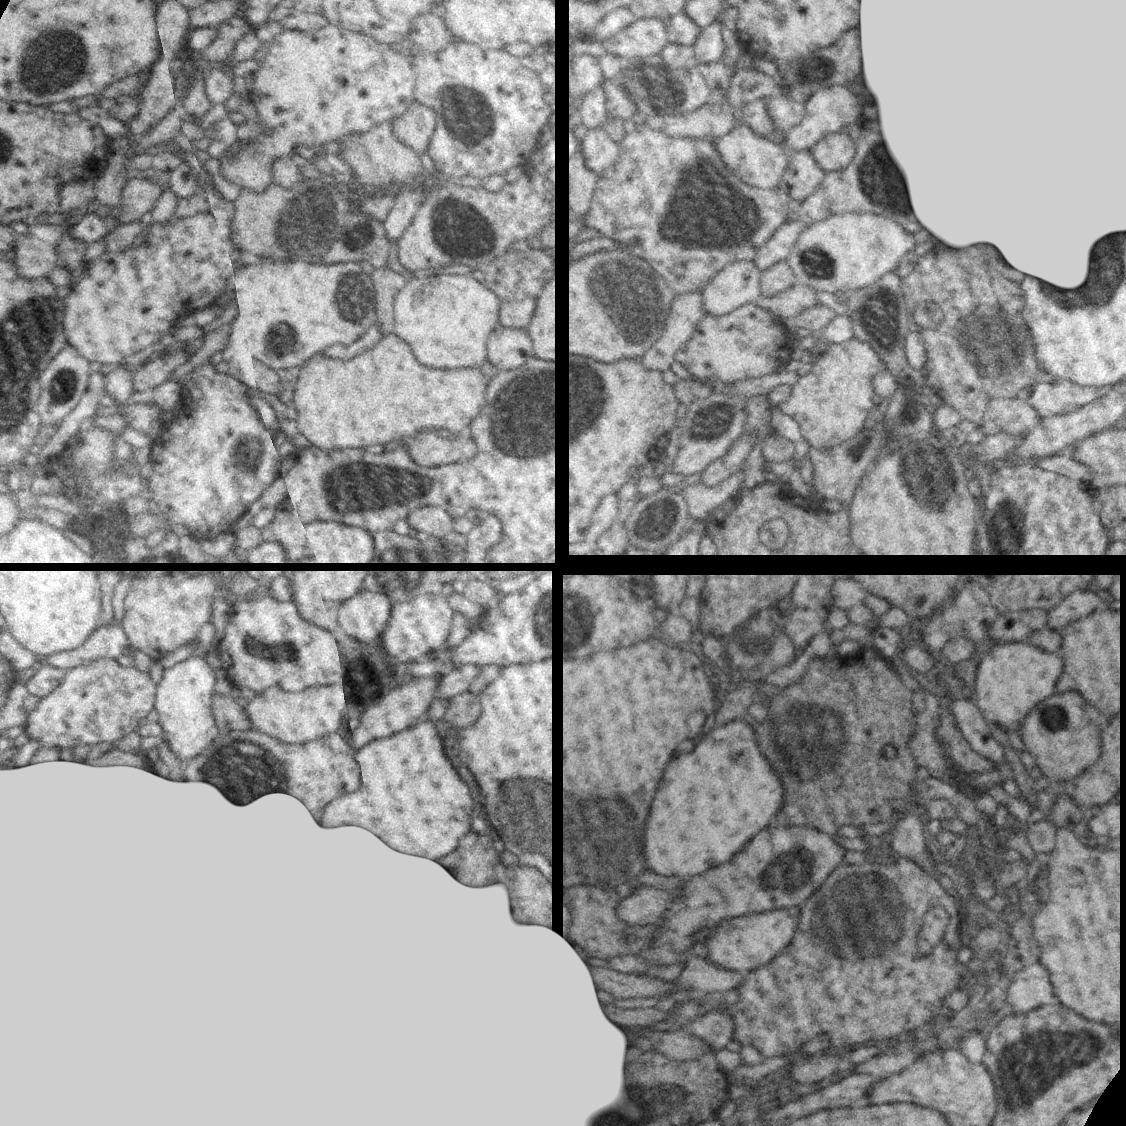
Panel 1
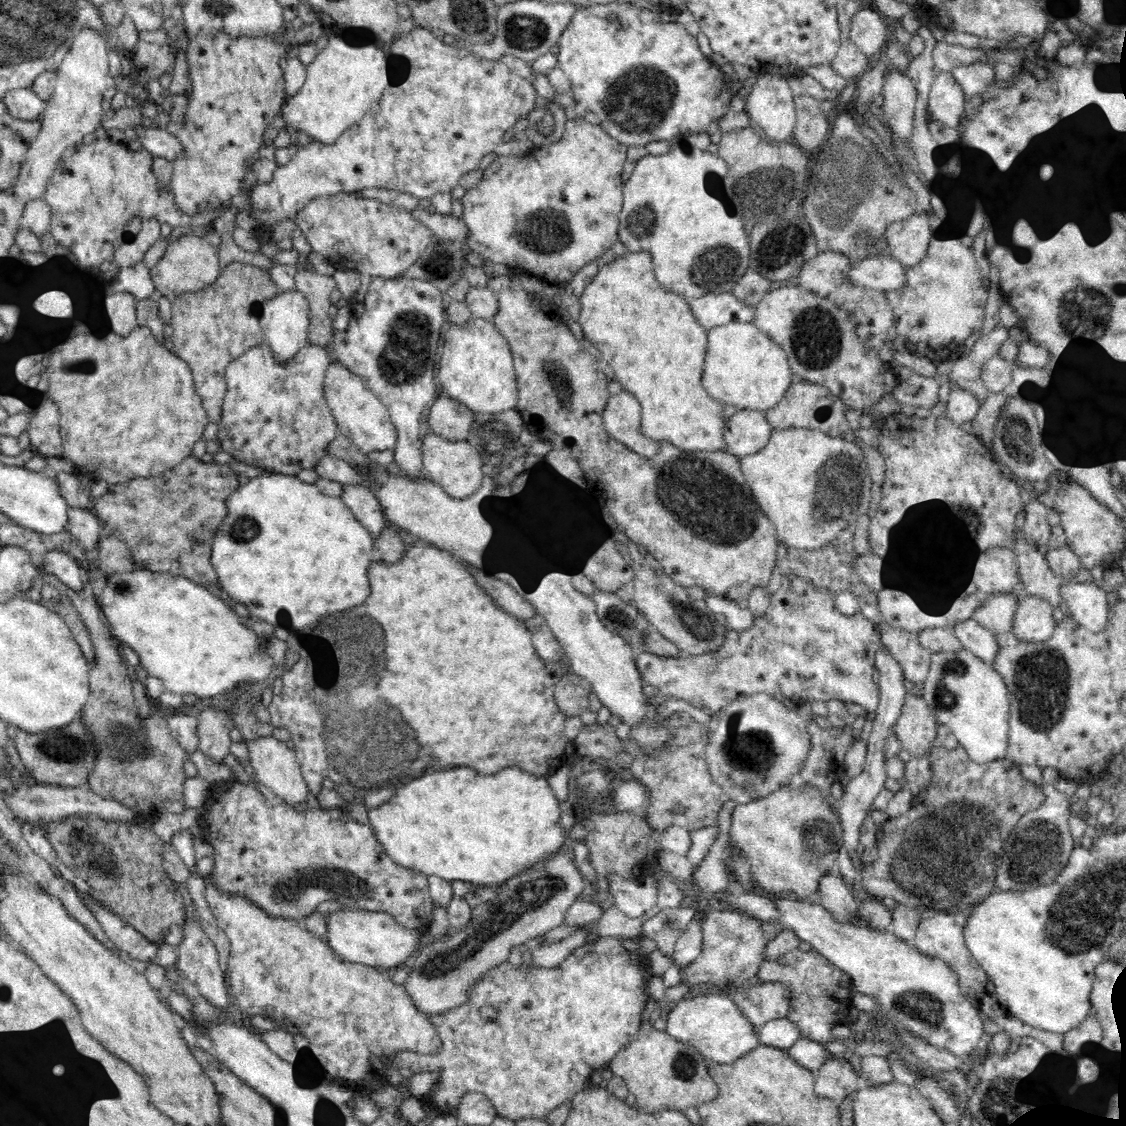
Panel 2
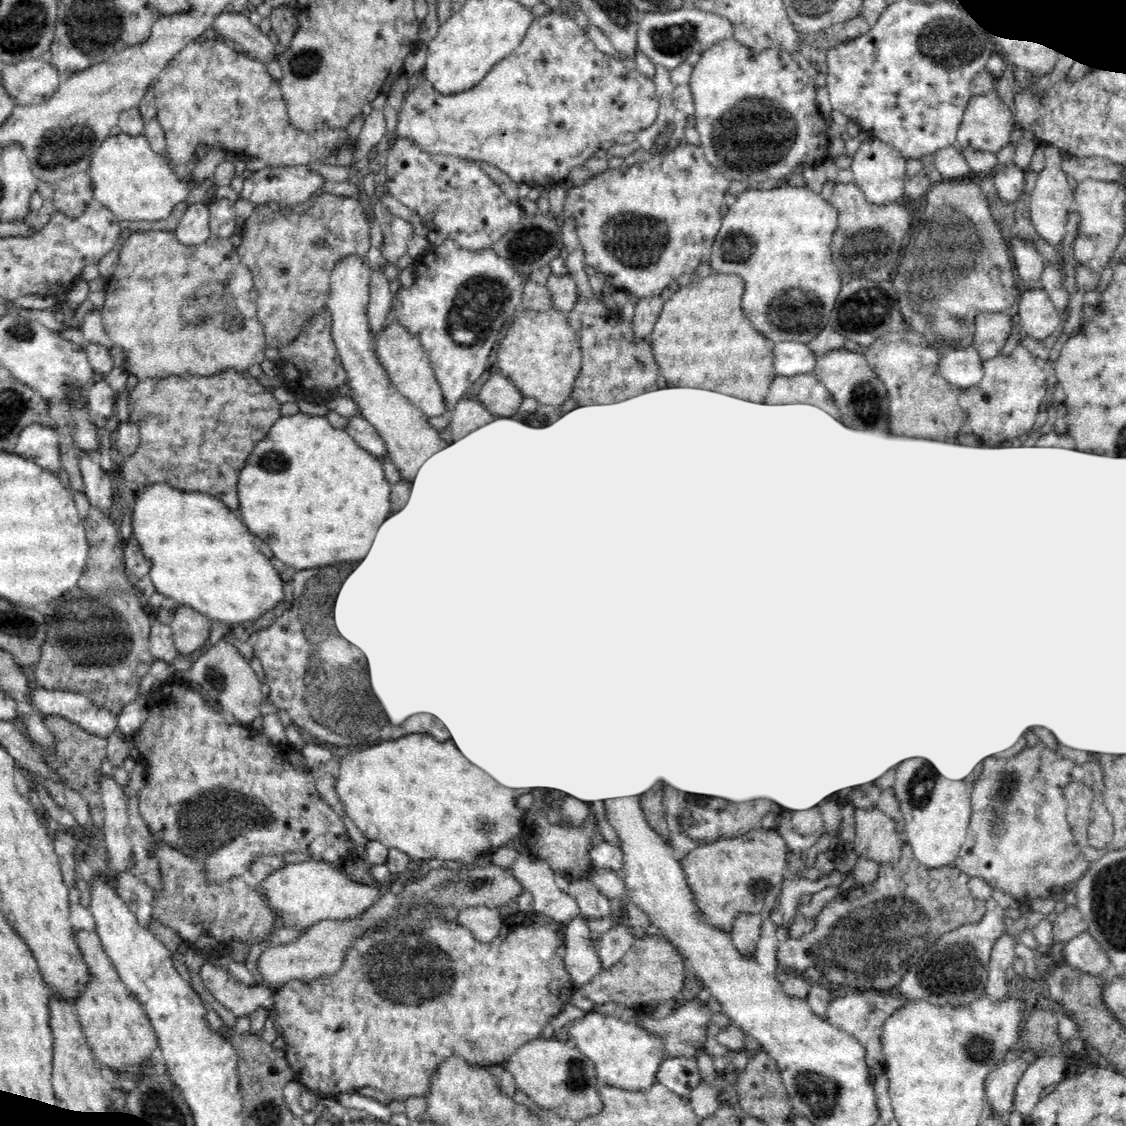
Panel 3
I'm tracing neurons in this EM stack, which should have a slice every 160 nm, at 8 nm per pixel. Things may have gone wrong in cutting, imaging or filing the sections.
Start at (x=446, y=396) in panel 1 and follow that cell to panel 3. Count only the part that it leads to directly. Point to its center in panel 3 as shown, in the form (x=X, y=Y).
(x=719, y=371)

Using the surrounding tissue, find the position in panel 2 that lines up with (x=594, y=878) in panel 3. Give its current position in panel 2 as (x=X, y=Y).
(x=668, y=862)

